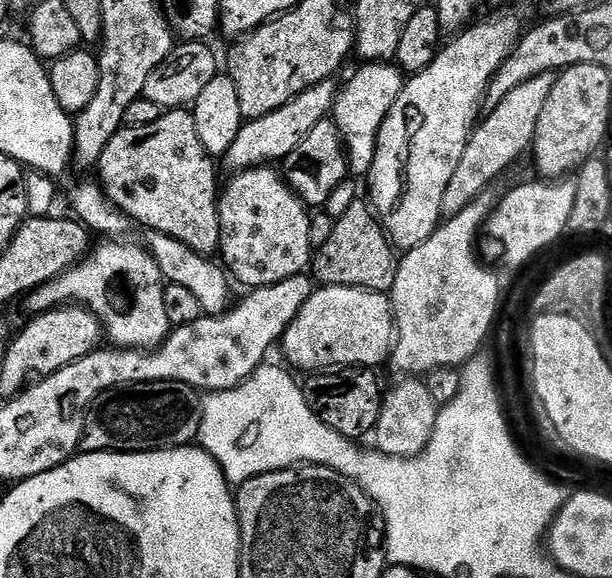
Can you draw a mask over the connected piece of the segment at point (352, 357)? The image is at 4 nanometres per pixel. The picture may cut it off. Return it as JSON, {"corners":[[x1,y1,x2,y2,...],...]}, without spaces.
{"corners":[[326,285,303,303,299,315,287,327,283,346,288,364,294,370,336,371,342,367,378,367,384,361,386,364,394,340,393,303,386,294]]}

